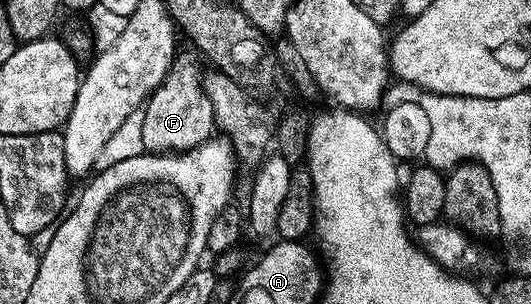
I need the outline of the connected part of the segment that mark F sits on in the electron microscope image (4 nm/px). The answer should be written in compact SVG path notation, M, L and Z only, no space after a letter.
M182 62L172 65L164 80L147 97L142 114L143 146L147 150L197 148L212 135L216 127L213 106L203 93L201 72L198 72L193 65Z

